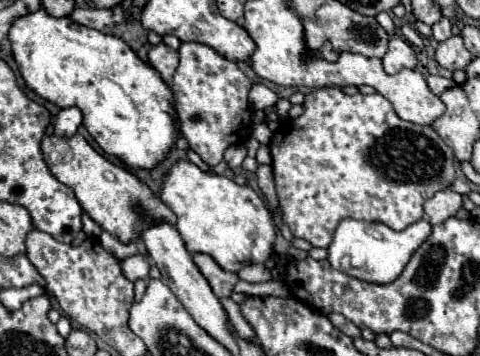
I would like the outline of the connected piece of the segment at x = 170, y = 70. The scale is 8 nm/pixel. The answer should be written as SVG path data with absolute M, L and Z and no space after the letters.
M158 43L158 45L154 45L148 51L148 61L160 73L160 77L164 79L164 83L170 85L172 75L174 75L176 67L178 67L178 53L174 49L168 49L166 51L166 45L164 43Z

